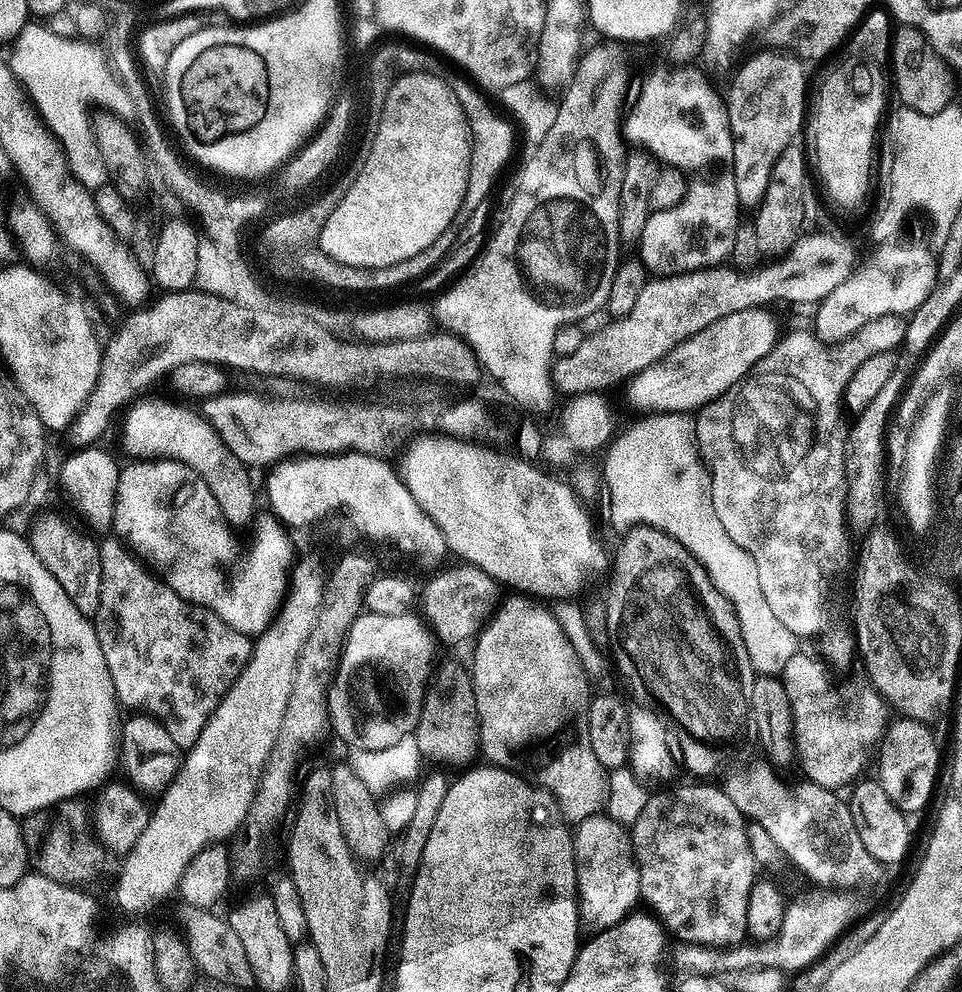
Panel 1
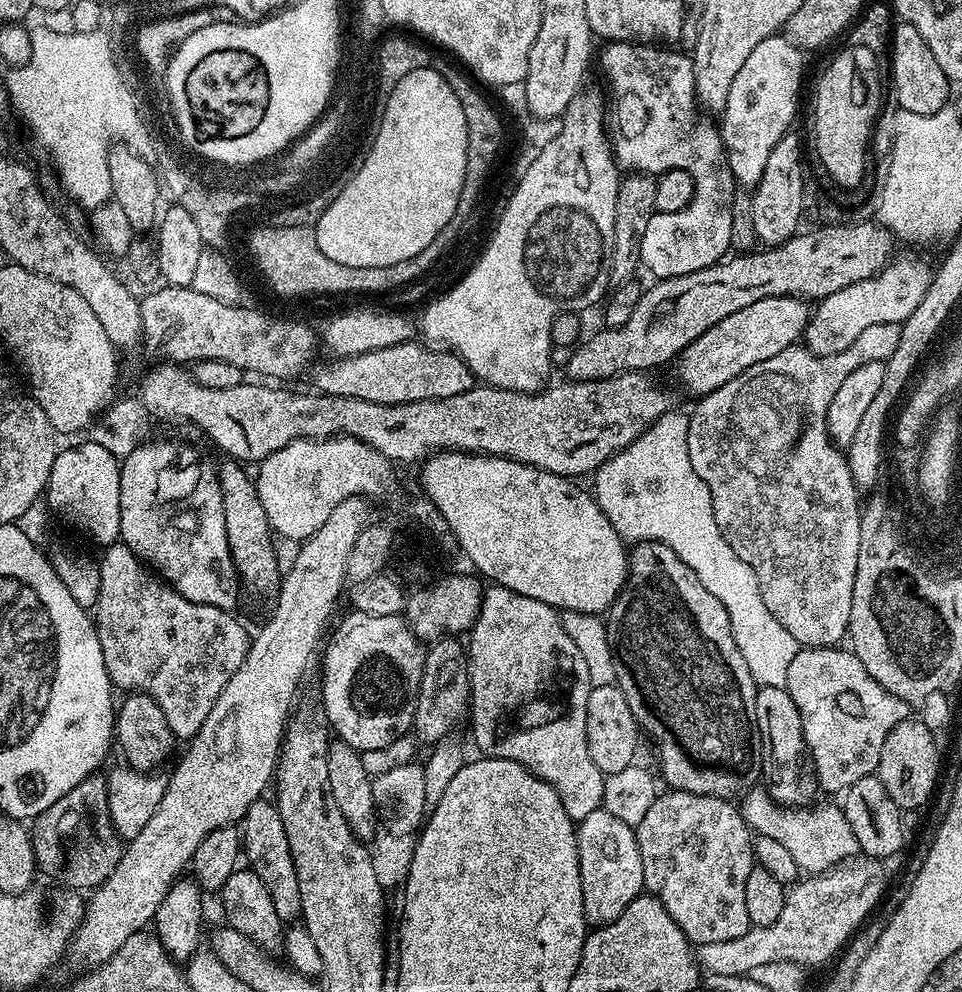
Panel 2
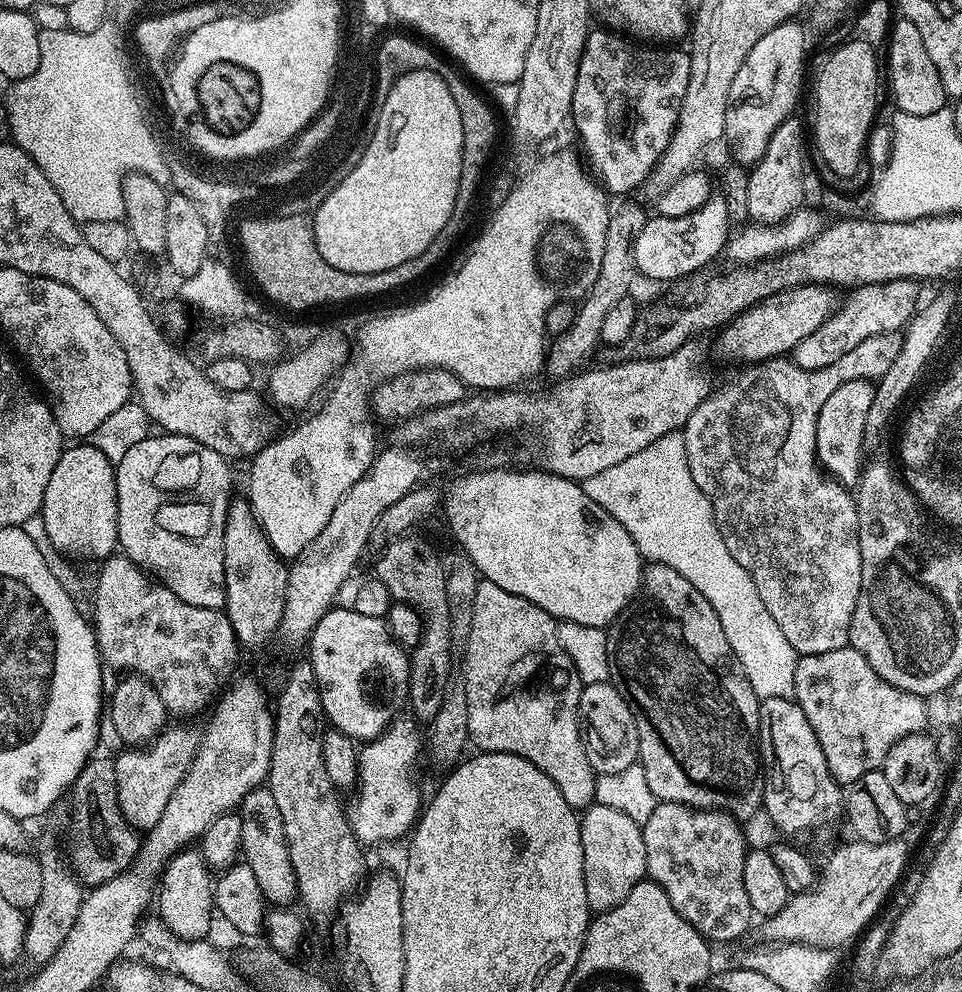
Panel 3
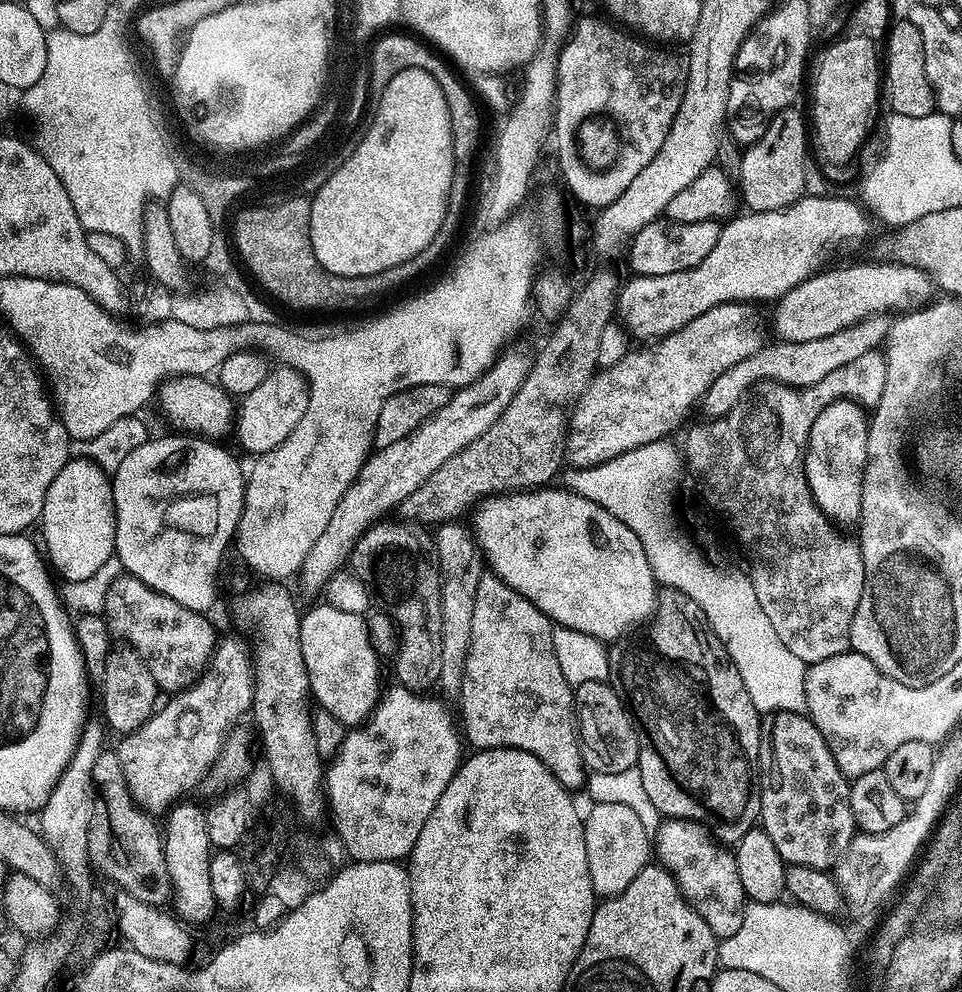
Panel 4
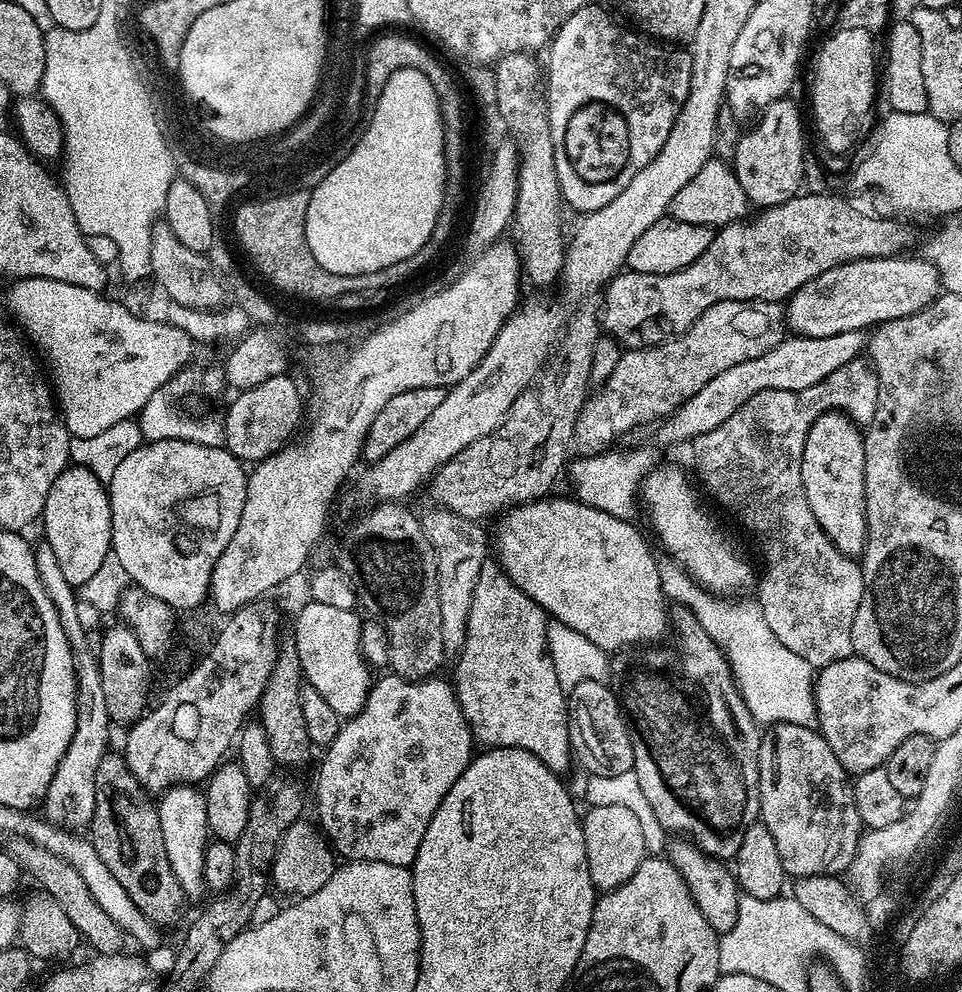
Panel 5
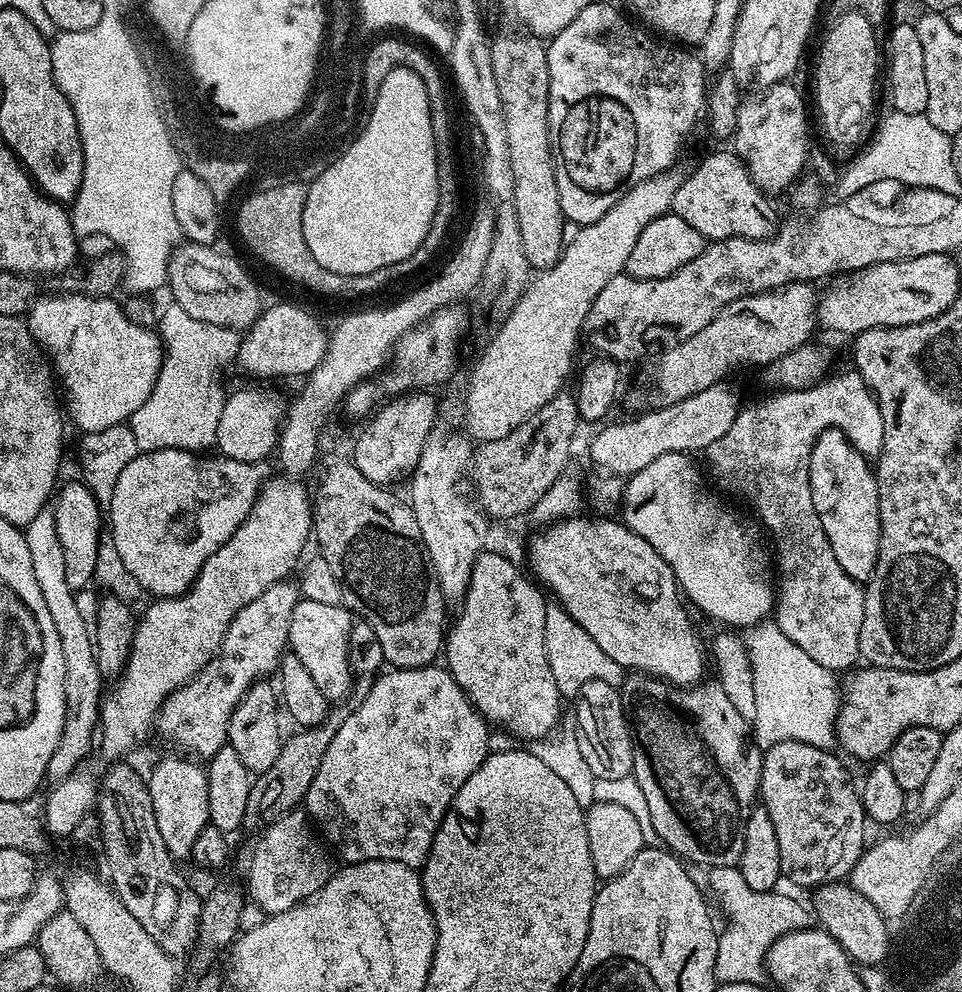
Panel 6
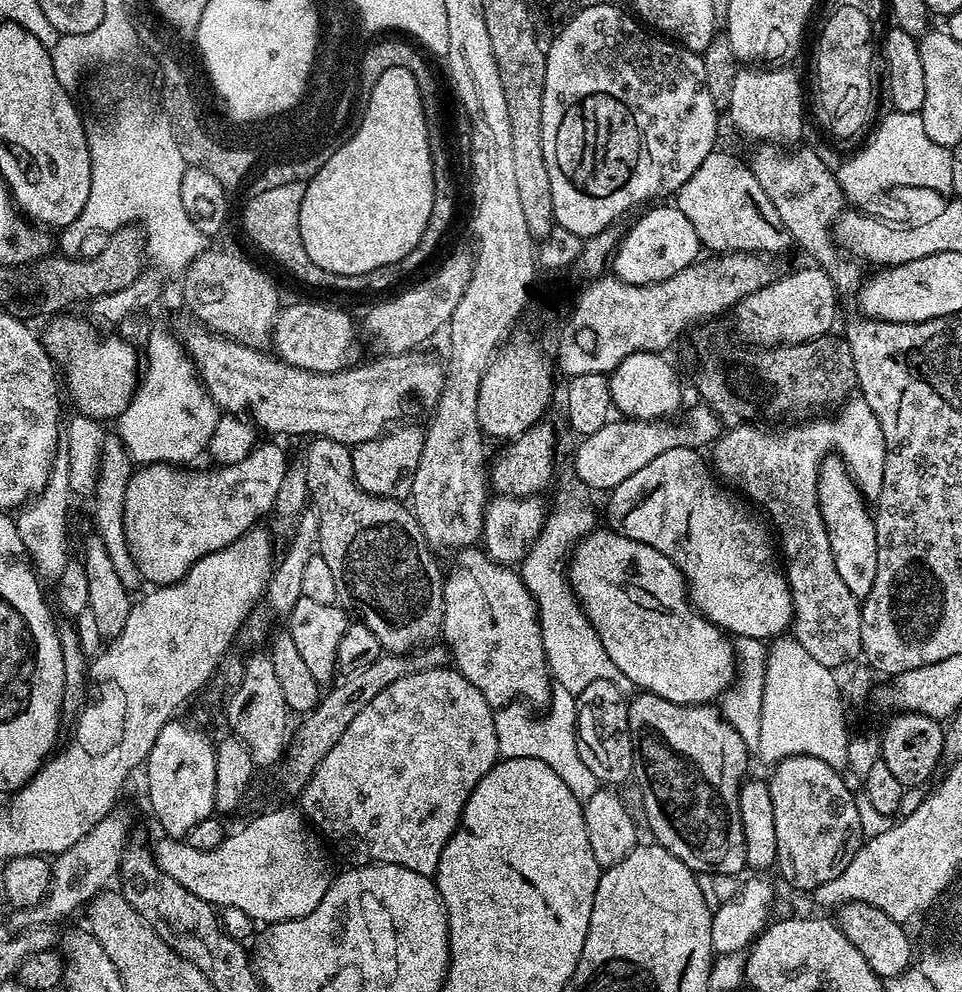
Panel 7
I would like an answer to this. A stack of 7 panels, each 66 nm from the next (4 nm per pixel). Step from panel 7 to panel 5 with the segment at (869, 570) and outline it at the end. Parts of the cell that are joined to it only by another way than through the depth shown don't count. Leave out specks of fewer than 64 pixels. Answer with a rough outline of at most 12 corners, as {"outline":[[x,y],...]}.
{"outline":[[823,412],[802,480],[815,518],[856,558],[868,539],[864,432]]}

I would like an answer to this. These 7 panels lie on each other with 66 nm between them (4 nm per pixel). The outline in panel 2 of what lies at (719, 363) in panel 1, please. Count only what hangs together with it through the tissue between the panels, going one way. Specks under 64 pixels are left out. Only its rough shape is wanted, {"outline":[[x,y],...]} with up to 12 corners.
{"outline":[[762,298],[674,361],[695,398],[797,343],[809,305]]}

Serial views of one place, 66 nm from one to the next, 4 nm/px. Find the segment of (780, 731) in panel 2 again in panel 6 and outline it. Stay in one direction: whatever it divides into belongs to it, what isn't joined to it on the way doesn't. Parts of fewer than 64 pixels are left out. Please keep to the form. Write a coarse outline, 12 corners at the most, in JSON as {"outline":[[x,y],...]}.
{"outline":[[763,753],[758,796],[782,876],[843,881],[866,847],[857,785],[834,753]]}

